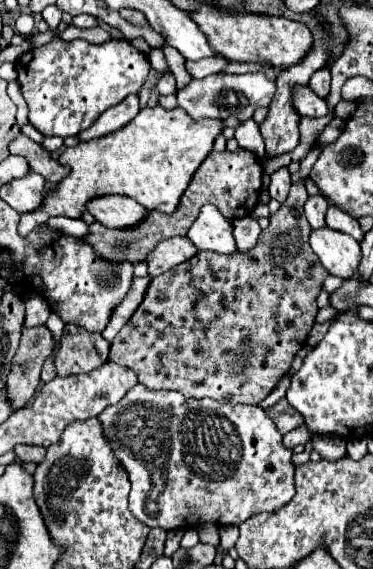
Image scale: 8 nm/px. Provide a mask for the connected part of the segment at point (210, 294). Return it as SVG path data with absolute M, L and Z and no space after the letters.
M299 179L297 183L293 183L285 205L281 205L281 209L275 215L271 215L271 225L261 231L259 241L257 241L253 251L249 251L249 253L231 253L231 255L215 255L215 253L201 253L199 251L189 261L169 269L161 277L155 277L151 281L149 289L147 289L147 295L145 295L143 303L137 307L137 311L133 313L129 323L119 331L119 335L111 343L109 361L137 371L139 373L139 383L145 385L147 389L173 389L173 391L183 393L185 397L193 397L193 399L211 397L211 399L215 399L219 403L231 403L231 405L237 405L237 403L257 405L261 399L265 399L273 391L275 383L289 371L295 353L303 347L303 343L307 339L307 333L311 331L311 327L315 323L317 309L319 309L317 307L317 295L321 291L321 281L327 277L325 269L321 269L321 263L317 261L317 255L309 247L311 229L309 229L309 223L305 221L305 211L303 211L303 205L305 205L307 197L309 195L307 195L307 189L305 189L305 181Z

